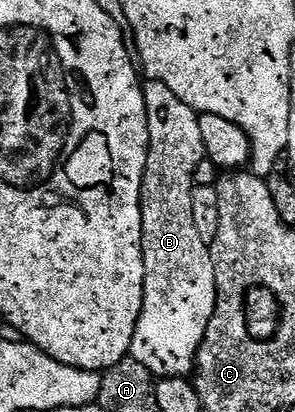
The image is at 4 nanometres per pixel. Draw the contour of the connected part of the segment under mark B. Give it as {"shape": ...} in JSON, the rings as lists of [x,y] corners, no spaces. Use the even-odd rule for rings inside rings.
{"shape":[[[147,80],[143,84],[143,110],[145,113],[145,167],[143,169],[143,185],[141,186],[141,230],[143,231],[143,261],[145,262],[145,286],[143,287],[143,305],[139,321],[133,334],[131,343],[130,359],[141,362],[145,370],[149,370],[156,378],[164,377],[190,377],[195,370],[195,355],[199,352],[201,342],[205,338],[205,330],[213,318],[215,309],[215,271],[213,270],[213,258],[208,244],[201,242],[201,234],[197,234],[197,226],[193,223],[193,190],[197,183],[195,171],[199,168],[199,163],[204,163],[205,153],[201,142],[201,126],[199,125],[200,113],[194,112],[165,82]]]}

